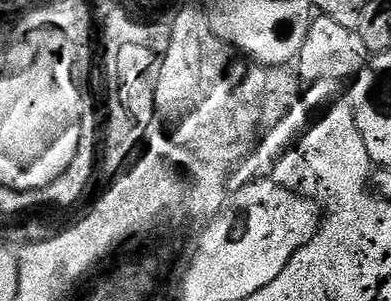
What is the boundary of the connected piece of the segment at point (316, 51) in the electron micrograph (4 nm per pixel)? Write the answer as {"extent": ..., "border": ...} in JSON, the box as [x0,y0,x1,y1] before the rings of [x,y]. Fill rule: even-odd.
{"extent":[296,16,368,110],"border":[[[315,16],[308,27],[308,37],[296,58],[298,77],[306,88],[304,101],[311,110],[321,110],[339,100],[347,92],[348,86],[357,77],[368,60],[364,39],[360,39],[357,29],[349,29],[331,17]]]}

